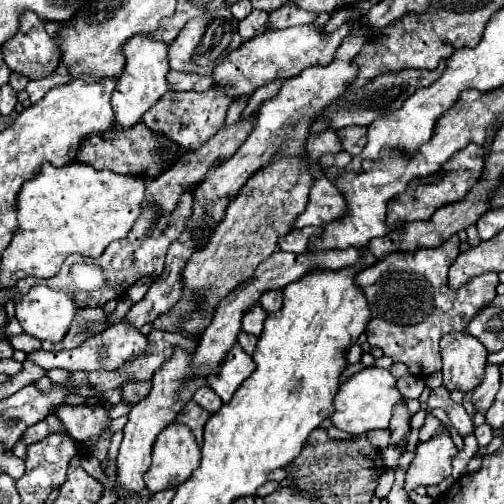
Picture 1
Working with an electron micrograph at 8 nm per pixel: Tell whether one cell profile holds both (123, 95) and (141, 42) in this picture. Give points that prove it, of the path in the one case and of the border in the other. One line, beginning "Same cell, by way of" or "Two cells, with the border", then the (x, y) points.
Same cell, by way of (131, 96)

